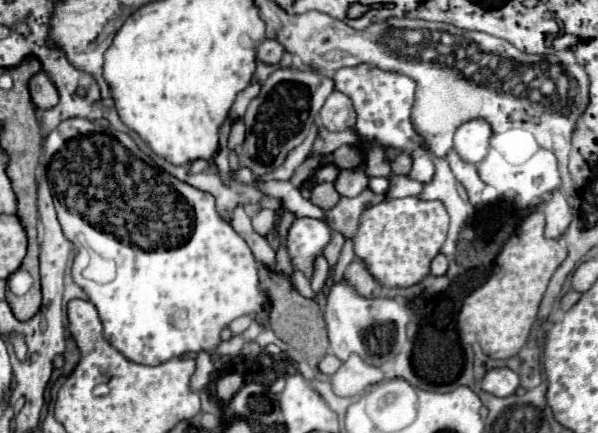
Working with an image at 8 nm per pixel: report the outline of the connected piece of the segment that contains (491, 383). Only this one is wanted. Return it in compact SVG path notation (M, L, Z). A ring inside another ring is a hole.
M491 368L485 372L481 388L493 396L509 396L519 386L519 376L511 368Z

